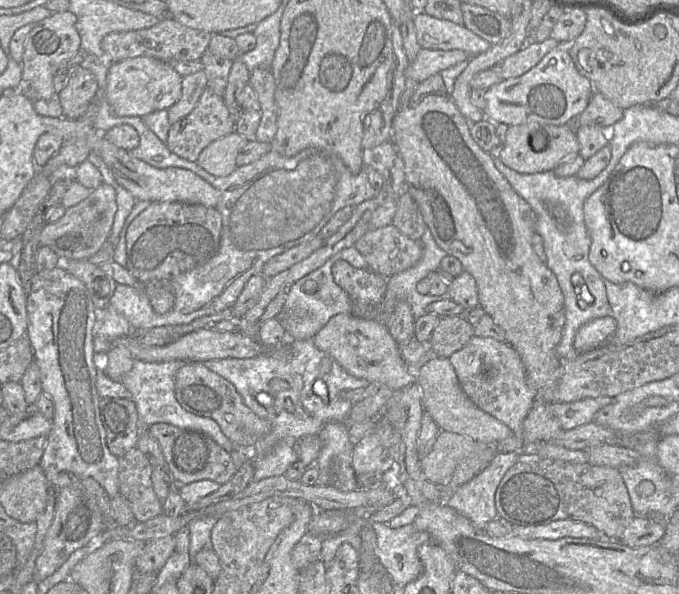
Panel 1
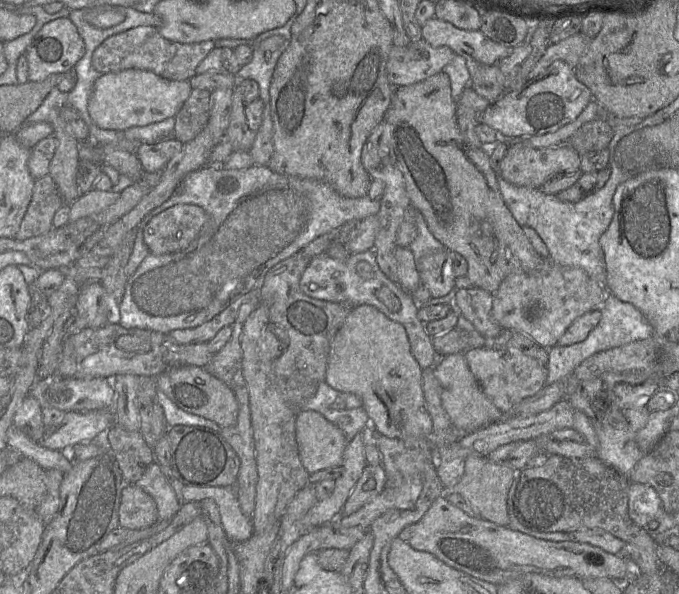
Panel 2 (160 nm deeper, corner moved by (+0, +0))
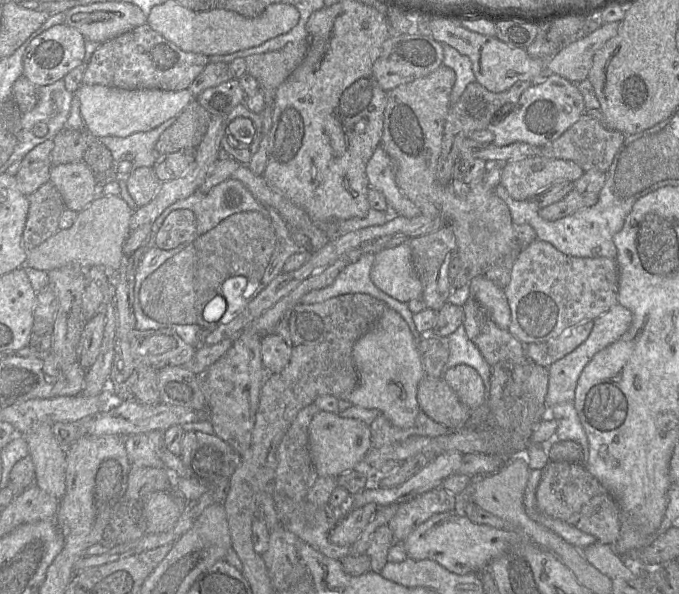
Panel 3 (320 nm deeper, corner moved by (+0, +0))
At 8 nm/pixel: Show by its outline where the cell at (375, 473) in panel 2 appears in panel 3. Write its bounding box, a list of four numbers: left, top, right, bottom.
[329,503,377,546]

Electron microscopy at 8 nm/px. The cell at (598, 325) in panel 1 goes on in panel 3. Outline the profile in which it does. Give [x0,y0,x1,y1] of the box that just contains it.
[524,320,594,368]

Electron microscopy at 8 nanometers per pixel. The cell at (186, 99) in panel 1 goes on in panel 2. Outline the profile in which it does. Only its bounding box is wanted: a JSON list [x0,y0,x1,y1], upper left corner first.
[173,89,210,143]

